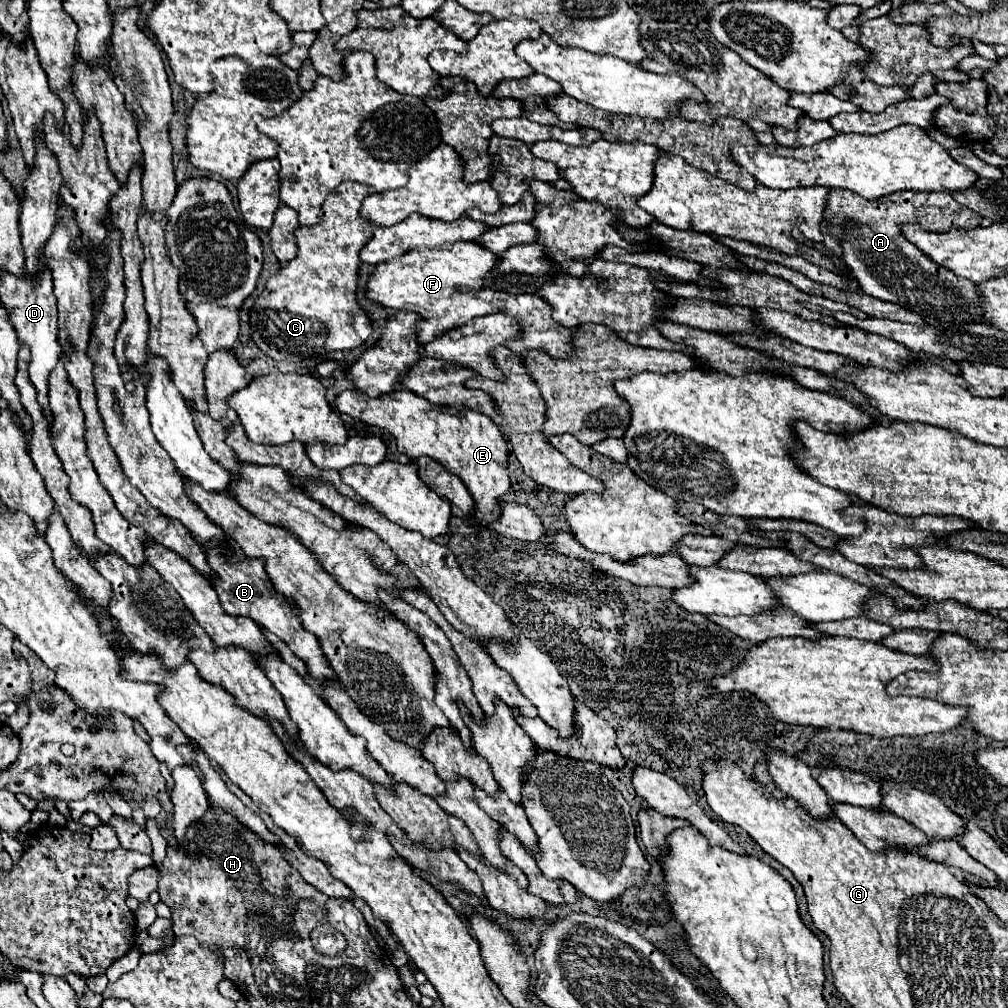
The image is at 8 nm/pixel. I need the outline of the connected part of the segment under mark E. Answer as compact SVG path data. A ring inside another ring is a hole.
M343 391L335 399L337 411L347 413L367 425L389 431L397 439L397 451L410 459L421 456L433 457L439 461L449 473L457 475L469 493L473 495L473 525L481 525L485 521L497 521L501 515L499 497L505 495L511 487L507 469L507 441L499 433L497 425L479 411L457 411L451 407L437 407L425 401L411 391L393 391L389 395L381 395L371 399L361 391Z

